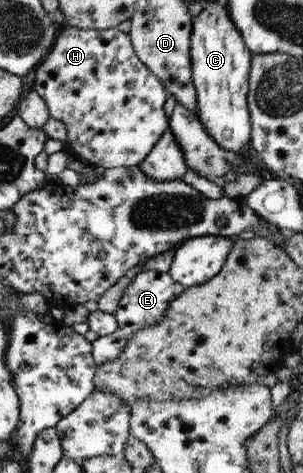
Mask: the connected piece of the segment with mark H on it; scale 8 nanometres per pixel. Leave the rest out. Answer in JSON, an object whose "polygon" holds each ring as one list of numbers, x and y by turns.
{"polygon":[[72,26,62,30,49,57,34,69,34,91,45,100,50,117,65,124,71,155,105,169,141,165,170,126,163,111,167,101,163,83,140,60,129,34,119,29,83,30]]}

